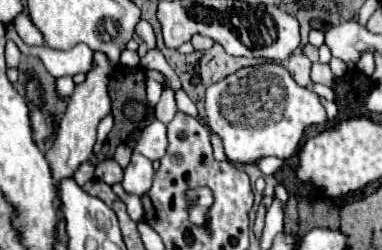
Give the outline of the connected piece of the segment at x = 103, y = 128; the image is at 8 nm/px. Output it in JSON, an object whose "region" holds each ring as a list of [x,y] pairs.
{"region":[[[111,113],[108,116],[106,116],[106,118],[104,118],[102,122],[100,122],[100,124],[98,125],[97,140],[96,140],[96,144],[93,147],[92,156],[90,157],[90,160],[92,161],[94,166],[96,166],[99,162],[97,160],[96,155],[101,150],[104,141],[106,140],[109,132],[113,128],[113,125],[114,125],[114,121]]]}

